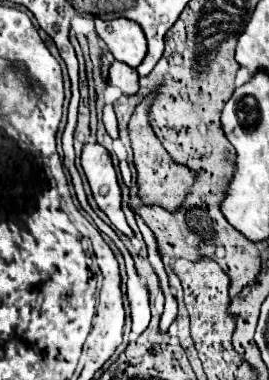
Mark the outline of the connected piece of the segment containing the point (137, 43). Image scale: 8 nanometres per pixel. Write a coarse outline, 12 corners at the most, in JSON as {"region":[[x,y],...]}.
{"region":[[96,18],[96,34],[118,62],[146,56],[142,28],[126,18]]}

